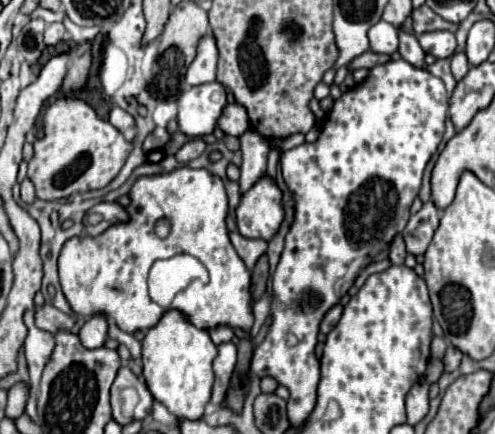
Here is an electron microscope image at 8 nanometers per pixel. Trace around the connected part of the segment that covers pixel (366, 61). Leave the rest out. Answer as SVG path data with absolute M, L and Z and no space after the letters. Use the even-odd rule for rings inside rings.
M365 51L361 57L355 57L355 59L349 63L349 69L351 69L351 71L355 71L355 69L359 69L359 67L367 67L367 69L371 69L371 67L375 67L375 65L383 65L383 63L387 63L389 59L391 59L391 55Z

